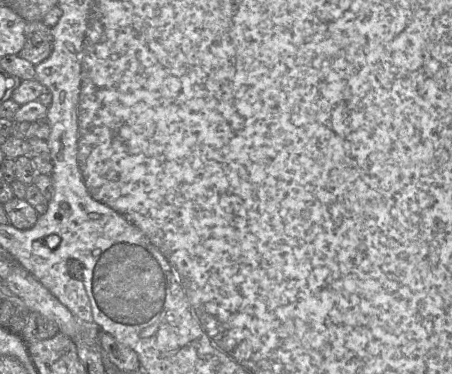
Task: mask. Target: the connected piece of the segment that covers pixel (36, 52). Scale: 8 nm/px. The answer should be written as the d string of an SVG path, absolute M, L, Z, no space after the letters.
M42 21L27 22L24 30L25 44L18 56L32 65L38 65L47 59L53 47L51 28Z

